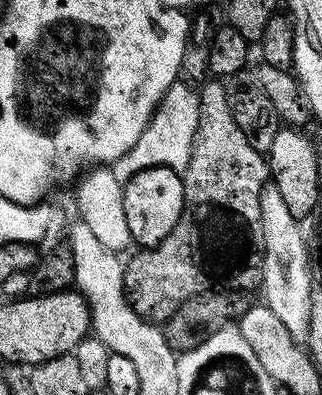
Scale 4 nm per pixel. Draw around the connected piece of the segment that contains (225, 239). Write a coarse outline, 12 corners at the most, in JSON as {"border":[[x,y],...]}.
{"border":[[220,79],[170,235],[124,265],[140,317],[252,291],[264,275],[265,154]]}

